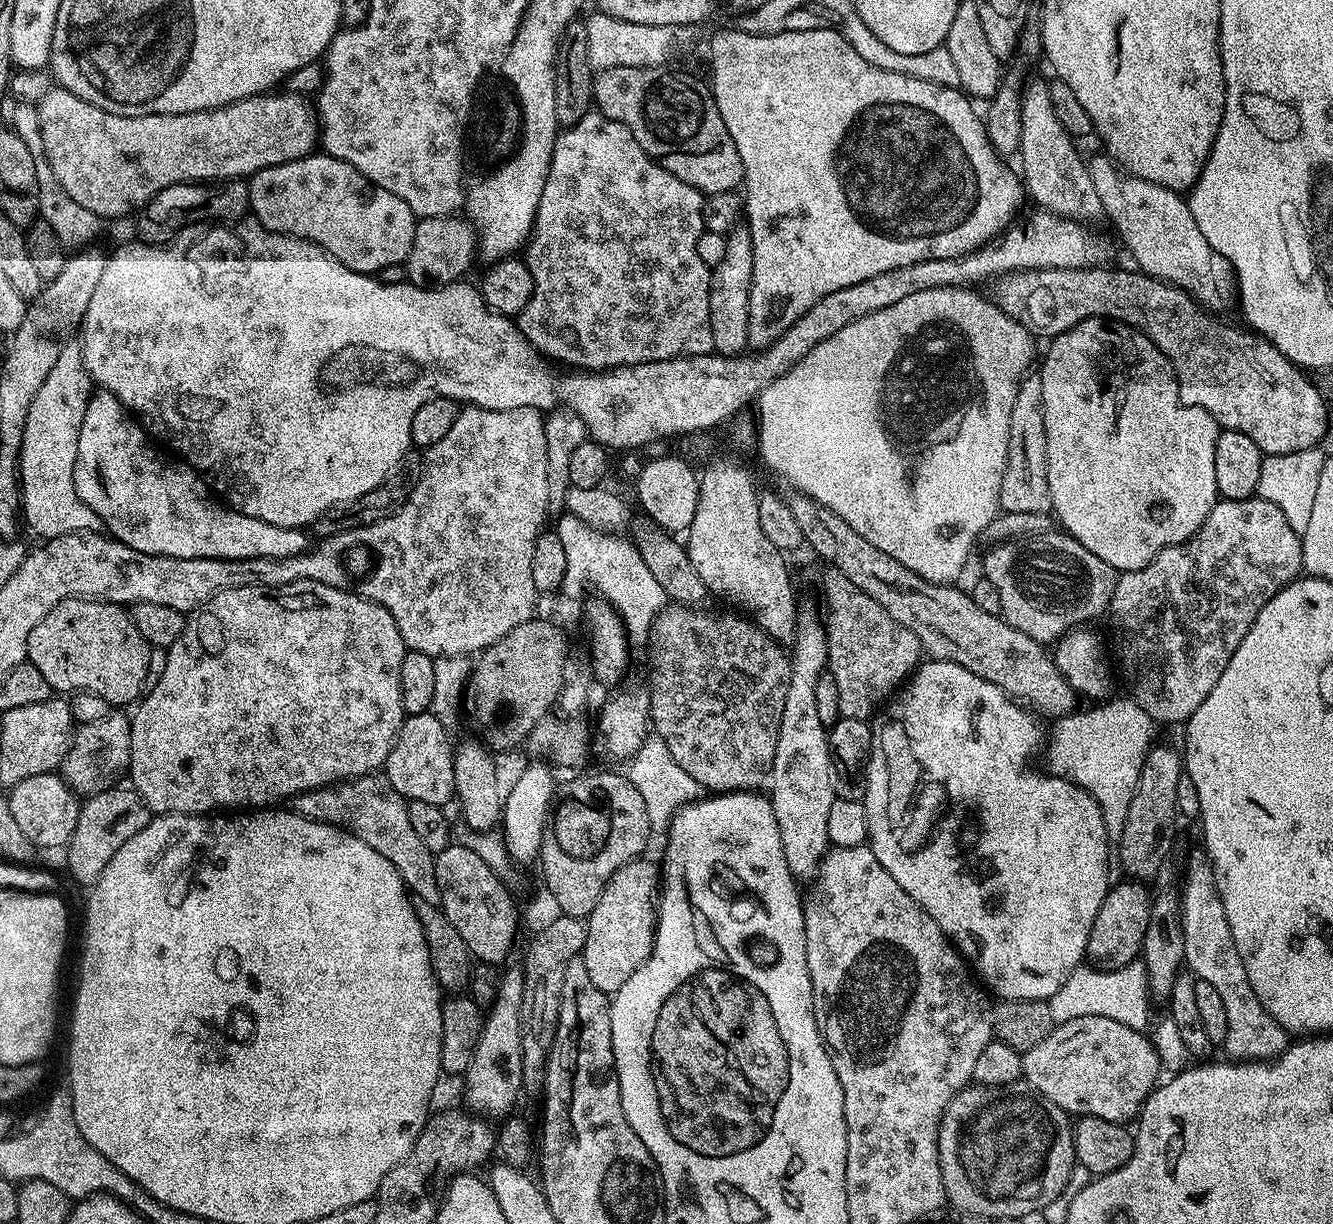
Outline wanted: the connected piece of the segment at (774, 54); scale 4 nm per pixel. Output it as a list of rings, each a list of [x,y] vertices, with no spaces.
[[[835,28],[794,30],[773,36],[742,34],[735,30],[720,32],[712,40],[710,87],[718,114],[722,114],[722,122],[726,122],[726,130],[730,130],[734,146],[738,146],[738,158],[742,158],[744,214],[752,239],[748,343],[753,349],[763,350],[774,343],[785,330],[794,326],[794,322],[798,322],[798,318],[802,318],[802,314],[806,314],[806,310],[810,310],[810,306],[814,306],[814,302],[826,298],[826,294],[834,294],[834,290],[866,282],[866,278],[874,278],[874,274],[886,270],[898,270],[927,260],[967,256],[969,252],[984,247],[1013,223],[1012,215],[1020,204],[1020,192],[1022,196],[1022,180],[1004,165],[1007,163],[992,148],[981,113],[972,109],[973,101],[951,84],[936,84],[932,80],[870,66],[870,62],[866,62],[866,58],[862,58],[862,54],[858,54],[858,50],[854,50],[854,46],[850,46]]]

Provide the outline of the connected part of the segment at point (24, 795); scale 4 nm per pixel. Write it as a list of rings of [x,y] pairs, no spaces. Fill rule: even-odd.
[[[56,772],[34,774],[34,778],[26,778],[11,785],[7,797],[10,811],[14,814],[19,829],[37,849],[63,849],[67,845],[69,838],[74,834],[74,826],[78,826],[81,801],[77,793],[66,783],[63,775]]]

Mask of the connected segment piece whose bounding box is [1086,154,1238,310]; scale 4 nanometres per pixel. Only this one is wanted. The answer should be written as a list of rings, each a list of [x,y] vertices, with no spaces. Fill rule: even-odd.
[[[1107,154],[1089,155],[1086,163],[1090,182],[1094,182],[1098,198],[1102,198],[1104,216],[1116,227],[1139,271],[1189,292],[1209,310],[1220,310],[1216,308],[1226,307],[1231,300],[1233,303],[1238,285],[1232,263],[1206,242],[1202,230],[1198,230],[1198,222],[1194,222],[1194,214],[1190,214],[1187,199],[1177,189],[1133,176],[1121,170]]]

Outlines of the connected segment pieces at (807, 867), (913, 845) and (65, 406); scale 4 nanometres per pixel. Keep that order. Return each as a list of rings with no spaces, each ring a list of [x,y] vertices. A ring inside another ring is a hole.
[[[801,627],[794,637],[796,649],[790,652],[792,673],[790,686],[786,690],[786,706],[782,710],[782,726],[778,730],[778,746],[774,750],[774,762],[770,773],[772,792],[770,799],[774,818],[778,822],[778,834],[782,838],[782,846],[786,854],[786,866],[790,866],[792,875],[797,881],[804,882],[817,875],[821,861],[829,851],[828,821],[830,806],[837,800],[832,781],[832,755],[828,749],[828,733],[822,718],[818,718],[818,710],[814,707],[814,685],[820,675],[828,668],[828,640],[821,628]]]
[[[929,659],[917,667],[895,699],[875,717],[872,757],[868,763],[868,781],[862,801],[868,815],[868,840],[878,862],[882,862],[890,878],[894,878],[894,882],[898,882],[898,886],[902,886],[902,890],[906,890],[906,894],[910,894],[910,898],[914,898],[914,902],[934,918],[934,922],[938,922],[940,929],[956,945],[957,952],[974,969],[975,975],[993,993],[996,991],[1000,1000],[1048,1000],[1058,991],[1072,971],[1081,967],[1083,960],[1080,959],[1085,959],[1088,950],[1090,926],[1094,926],[1094,918],[1098,918],[1098,910],[1110,887],[1110,845],[1098,802],[1085,788],[1078,787],[1071,780],[1044,770],[1039,772],[1028,765],[1028,759],[1040,744],[1040,728],[1035,718],[1027,707],[1021,706],[998,686],[978,678],[978,674],[970,674],[970,670],[949,660]]]
[[[79,343],[67,344],[58,354],[58,362],[50,374],[46,374],[46,382],[34,394],[34,402],[30,402],[30,414],[26,414],[24,433],[22,434],[22,446],[18,461],[18,487],[22,501],[22,520],[29,524],[34,531],[44,540],[53,540],[59,536],[71,536],[82,532],[105,531],[102,518],[78,498],[74,486],[74,466],[78,458],[78,434],[82,434],[82,418],[86,415],[86,406],[90,402],[94,391],[94,385],[90,374],[84,365],[84,359],[80,353]]]

